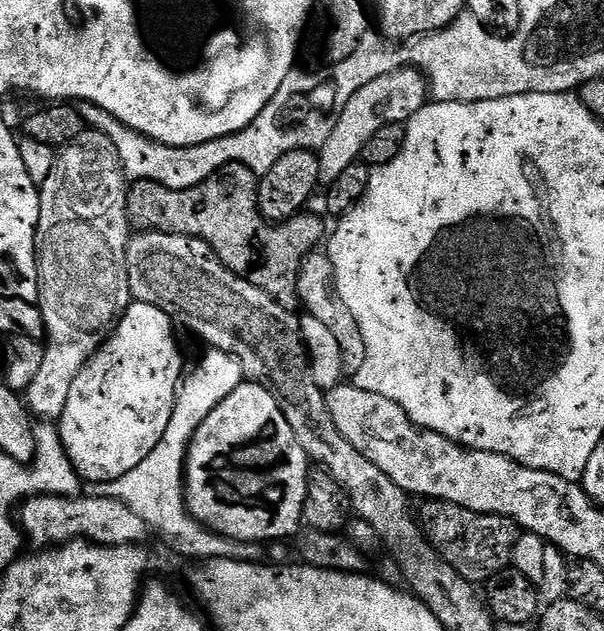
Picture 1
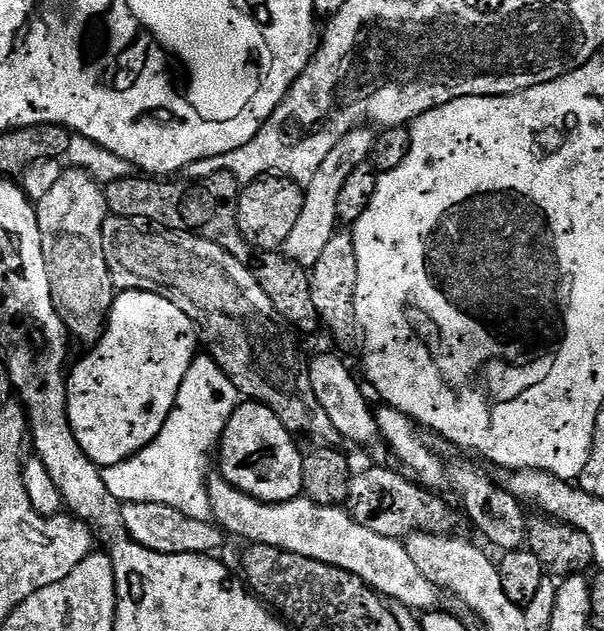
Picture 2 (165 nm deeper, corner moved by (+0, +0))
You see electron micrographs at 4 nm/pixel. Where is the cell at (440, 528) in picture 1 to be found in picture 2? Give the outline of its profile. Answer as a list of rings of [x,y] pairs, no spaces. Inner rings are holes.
[[[368,468],[365,472],[357,471],[353,475],[350,490],[343,502],[343,507],[352,520],[358,522],[358,526],[374,530],[374,534],[399,541],[414,532],[429,532],[439,536],[451,529],[448,527],[452,524],[452,512],[436,497],[439,495],[422,487],[403,471],[393,468]]]

